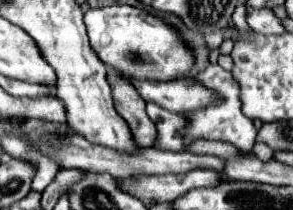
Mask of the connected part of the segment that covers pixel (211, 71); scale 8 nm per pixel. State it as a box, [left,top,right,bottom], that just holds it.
[181,64,257,151]

